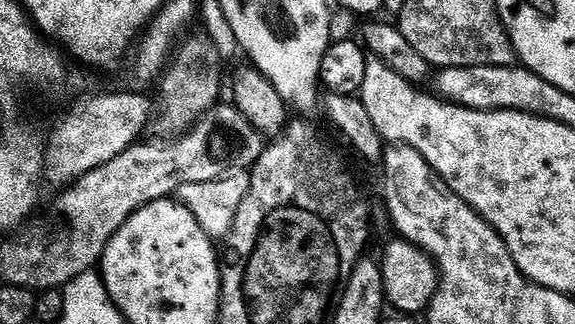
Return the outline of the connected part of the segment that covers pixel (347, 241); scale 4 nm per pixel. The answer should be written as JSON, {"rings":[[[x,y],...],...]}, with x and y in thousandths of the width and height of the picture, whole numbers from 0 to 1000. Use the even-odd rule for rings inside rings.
{"rings":[[[518,361],[513,380],[511,370],[499,377],[489,414],[461,444],[454,485],[433,519],[431,537],[442,590],[431,583],[431,596],[449,602],[449,614],[456,614],[456,627],[470,627],[470,639],[477,639],[477,627],[489,627],[492,639],[510,633],[562,667],[577,694],[583,728],[591,731],[593,858],[603,867],[635,778],[630,772],[643,725],[643,701],[637,691],[637,673],[643,664],[643,627],[630,605],[630,577],[623,568],[621,546],[605,528],[600,485],[560,420],[560,404],[550,383],[537,380],[532,367],[537,364]],[[532,534],[546,534],[546,596],[529,596],[529,559],[539,559],[532,552]]]}

